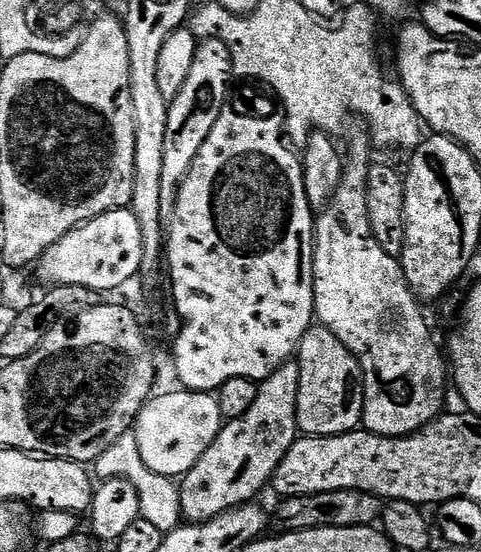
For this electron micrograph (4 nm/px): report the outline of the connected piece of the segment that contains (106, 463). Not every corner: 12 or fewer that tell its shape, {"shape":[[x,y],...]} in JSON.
{"shape":[[132,430],[92,463],[100,480],[127,480],[139,515],[163,534],[182,520],[179,485],[140,460]]}

